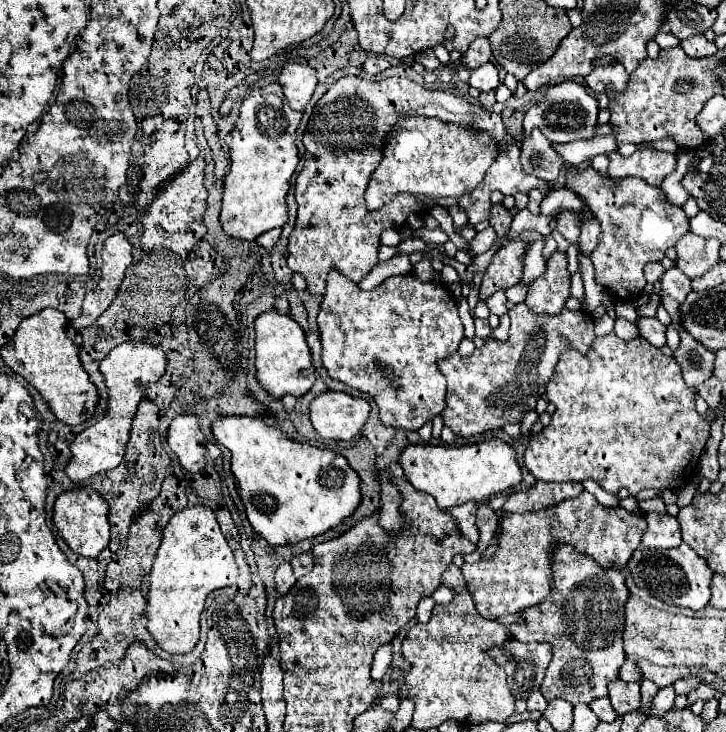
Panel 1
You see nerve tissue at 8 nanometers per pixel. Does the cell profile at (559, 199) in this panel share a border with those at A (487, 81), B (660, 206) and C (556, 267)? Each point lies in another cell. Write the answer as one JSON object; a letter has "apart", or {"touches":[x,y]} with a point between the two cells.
{"A":"apart","B":{"touches":[579,195]},"C":"apart"}

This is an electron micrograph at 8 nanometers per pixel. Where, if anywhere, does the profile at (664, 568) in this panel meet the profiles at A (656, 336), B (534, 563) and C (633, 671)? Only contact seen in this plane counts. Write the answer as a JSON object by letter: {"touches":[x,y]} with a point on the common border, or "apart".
{"A":"apart","B":{"touches":[630,556]},"C":"apart"}

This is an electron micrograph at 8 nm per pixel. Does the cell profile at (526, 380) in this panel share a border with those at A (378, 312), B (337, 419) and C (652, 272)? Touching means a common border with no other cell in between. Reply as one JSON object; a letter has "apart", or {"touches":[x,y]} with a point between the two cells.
{"A":{"touches":[445,378]},"B":"apart","C":"apart"}

